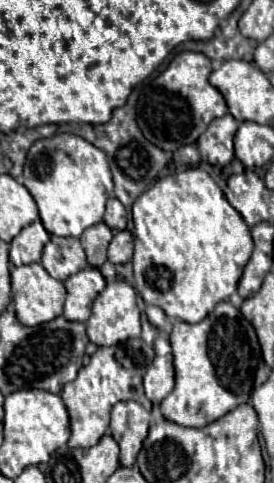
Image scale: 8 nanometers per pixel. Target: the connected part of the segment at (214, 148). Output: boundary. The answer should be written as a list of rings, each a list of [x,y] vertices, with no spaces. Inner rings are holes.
[[[230,113],[220,119],[214,119],[198,139],[202,161],[210,165],[228,165],[234,159],[232,141],[236,131],[238,131],[238,121]]]

